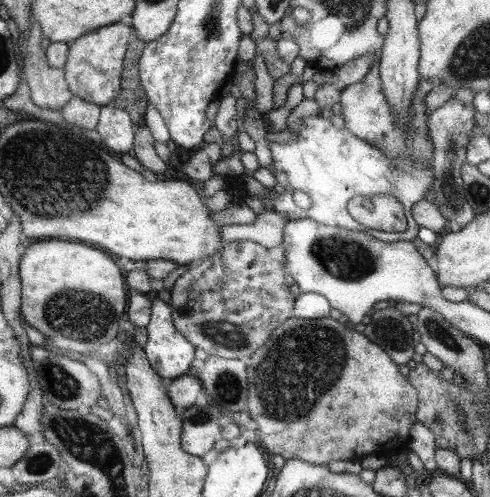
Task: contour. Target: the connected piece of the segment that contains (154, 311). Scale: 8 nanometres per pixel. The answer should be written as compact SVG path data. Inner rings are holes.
M155 299L150 303L150 319L144 326L146 343L142 347L153 372L160 378L185 375L193 360L193 346L171 324L171 307Z

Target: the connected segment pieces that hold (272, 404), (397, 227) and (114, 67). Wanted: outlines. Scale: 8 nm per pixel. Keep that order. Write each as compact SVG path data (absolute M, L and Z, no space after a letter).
M288 318L246 362L249 400L245 411L257 425L260 444L271 454L280 454L285 461L298 458L326 465L331 460L360 462L373 452L387 450L389 442L400 451L407 446L409 429L415 422L415 408L418 408L418 394L397 372L391 358L363 334L331 318Z
M389 193L355 197L346 206L351 218L364 227L386 233L400 233L406 228L403 207Z
M116 23L87 33L68 44L63 70L66 86L72 96L99 106L111 105L114 98L121 93L121 64L125 64L123 54L129 49L129 36L131 28Z

